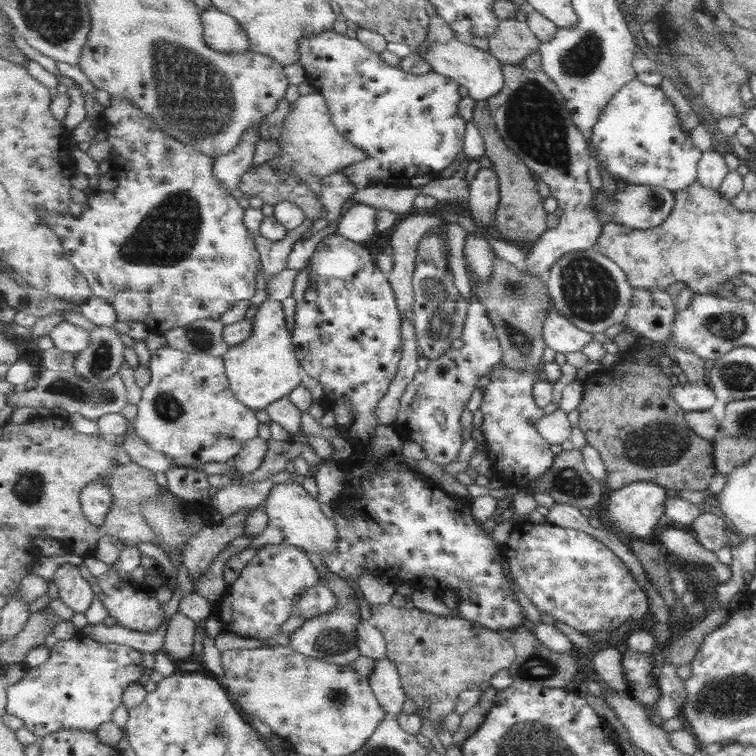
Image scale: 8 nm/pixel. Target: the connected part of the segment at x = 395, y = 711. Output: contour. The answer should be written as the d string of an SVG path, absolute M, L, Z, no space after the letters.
M377 658L376 669L369 678L370 685L387 714L398 716L409 696L402 686L402 676L395 662L389 658Z

